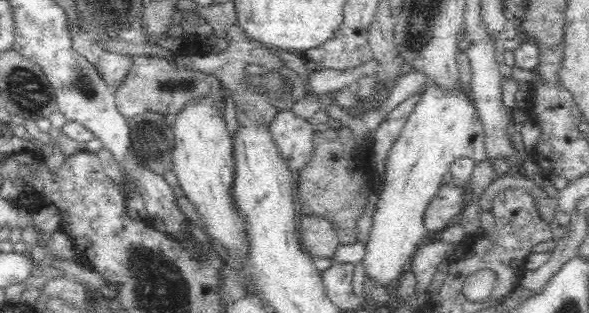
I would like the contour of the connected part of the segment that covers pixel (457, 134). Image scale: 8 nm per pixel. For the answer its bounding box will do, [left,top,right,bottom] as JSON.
[361,84,483,286]

